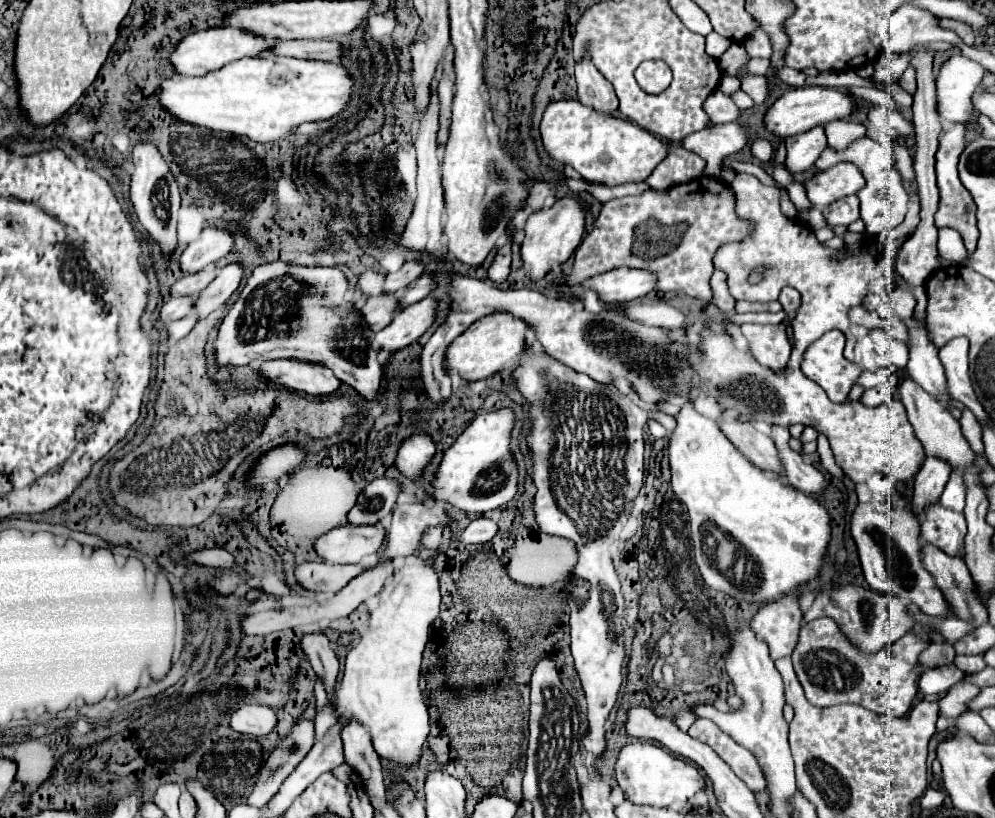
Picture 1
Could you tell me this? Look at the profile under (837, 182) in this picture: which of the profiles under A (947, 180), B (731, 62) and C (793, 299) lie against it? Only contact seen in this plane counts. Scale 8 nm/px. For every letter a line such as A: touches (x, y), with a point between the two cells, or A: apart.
A: apart
B: apart
C: apart

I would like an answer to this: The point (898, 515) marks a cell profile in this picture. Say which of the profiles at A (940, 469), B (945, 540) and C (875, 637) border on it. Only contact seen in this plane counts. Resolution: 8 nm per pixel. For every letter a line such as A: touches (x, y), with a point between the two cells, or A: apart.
A: touches (911, 509)
B: touches (920, 529)
C: touches (878, 591)

